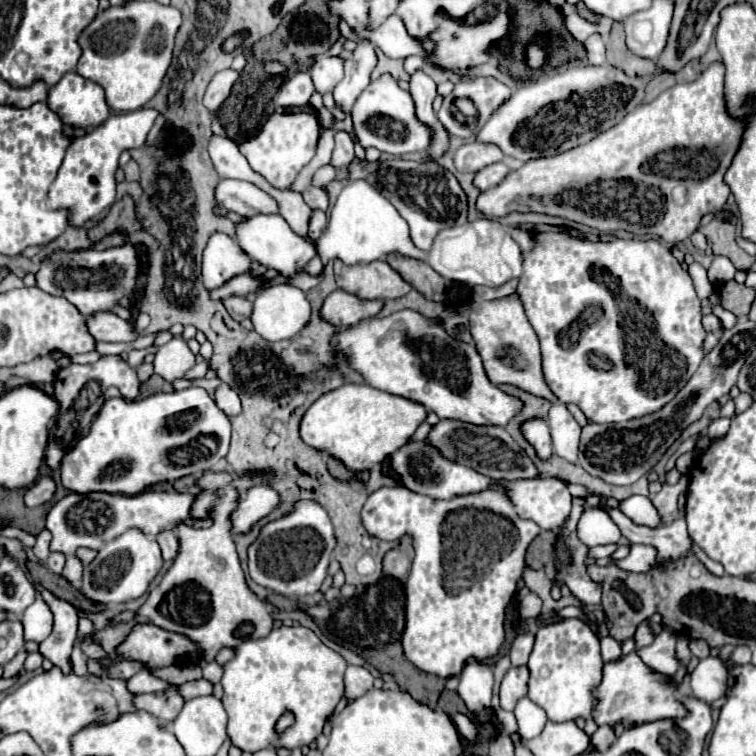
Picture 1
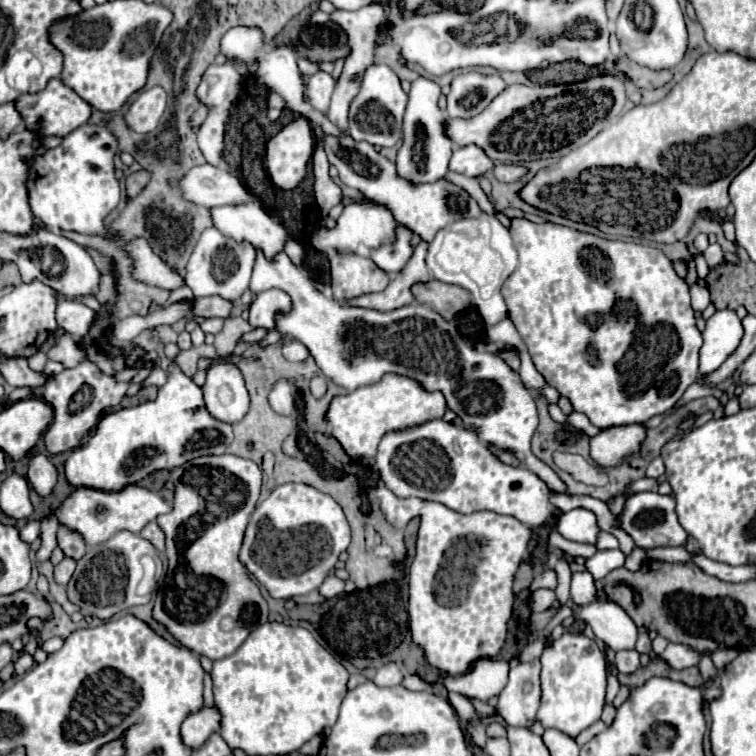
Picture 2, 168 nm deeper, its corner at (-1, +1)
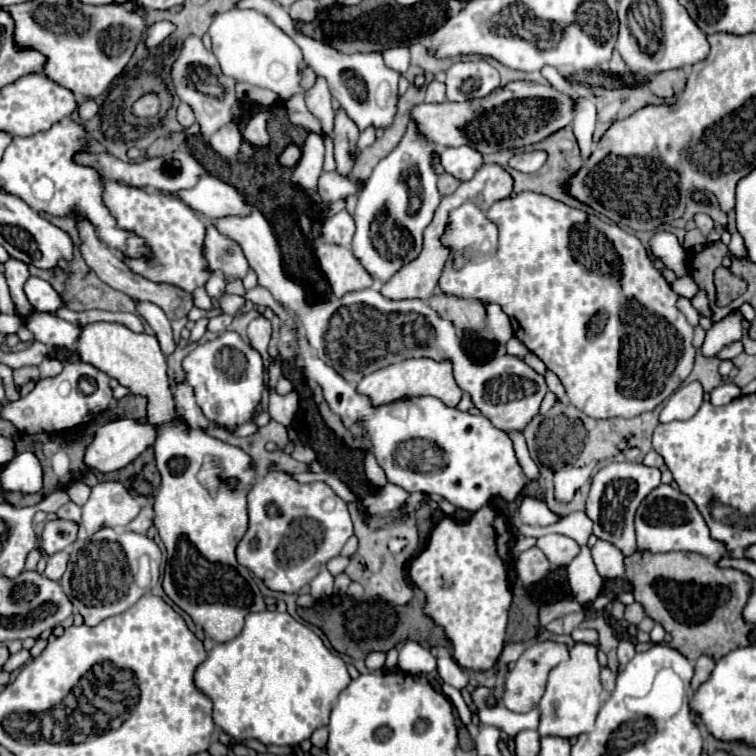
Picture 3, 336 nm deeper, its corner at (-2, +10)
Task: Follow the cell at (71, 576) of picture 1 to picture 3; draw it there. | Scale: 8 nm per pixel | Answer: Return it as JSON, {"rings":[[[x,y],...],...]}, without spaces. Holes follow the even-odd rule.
{"rings":[[[59,551],[55,555],[51,555],[47,559],[47,569],[45,569],[45,577],[53,579],[53,581],[59,581],[67,569],[67,563],[69,563],[69,551]]]}

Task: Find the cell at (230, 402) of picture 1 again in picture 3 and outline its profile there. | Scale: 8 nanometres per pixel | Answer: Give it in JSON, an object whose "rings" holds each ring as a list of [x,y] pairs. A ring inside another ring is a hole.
{"rings":[[[225,331],[221,337],[197,345],[183,361],[187,381],[195,389],[197,405],[211,421],[235,427],[253,419],[253,409],[263,391],[263,359],[237,333]]]}

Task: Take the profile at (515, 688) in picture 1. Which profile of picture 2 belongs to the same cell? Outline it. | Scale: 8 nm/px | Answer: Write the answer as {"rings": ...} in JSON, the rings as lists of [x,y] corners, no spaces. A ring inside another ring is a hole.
{"rings":[[[540,660],[510,668],[510,680],[498,696],[498,712],[508,726],[530,728],[540,708]]]}

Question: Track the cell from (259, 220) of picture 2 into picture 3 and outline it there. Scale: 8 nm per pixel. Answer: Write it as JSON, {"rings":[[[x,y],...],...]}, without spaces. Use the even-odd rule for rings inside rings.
{"rings":[[[213,175],[201,177],[193,189],[185,189],[177,195],[207,219],[221,219],[231,215],[247,217],[251,211],[255,211],[255,207],[249,205],[233,185]]]}

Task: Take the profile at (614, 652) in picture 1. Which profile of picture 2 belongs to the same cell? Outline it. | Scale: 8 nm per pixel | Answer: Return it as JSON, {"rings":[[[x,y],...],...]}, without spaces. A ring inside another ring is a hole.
{"rings":[[[620,650],[616,654],[616,668],[618,672],[632,674],[640,666],[640,654],[636,650]]]}

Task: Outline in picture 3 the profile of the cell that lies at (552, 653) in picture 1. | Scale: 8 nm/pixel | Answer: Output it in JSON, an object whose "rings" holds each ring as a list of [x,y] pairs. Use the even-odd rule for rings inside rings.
{"rings":[[[575,641],[573,647],[569,647],[569,659],[553,667],[549,673],[547,691],[539,703],[541,737],[555,735],[555,737],[571,739],[581,733],[593,731],[597,713],[603,703],[603,687],[599,681],[599,673],[601,673],[601,665],[597,661],[597,647],[591,643]]]}

